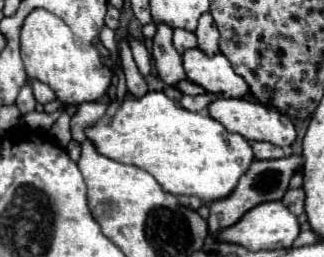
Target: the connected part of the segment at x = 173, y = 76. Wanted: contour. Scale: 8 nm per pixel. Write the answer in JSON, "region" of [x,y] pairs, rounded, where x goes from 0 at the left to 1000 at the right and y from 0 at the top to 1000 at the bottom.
{"region":[[[491,89],[485,128],[472,144],[472,191],[466,191],[485,284],[515,331],[540,331],[546,315],[577,307],[559,245],[559,214],[528,167],[528,136],[534,136],[534,113],[515,105],[509,89]]]}

